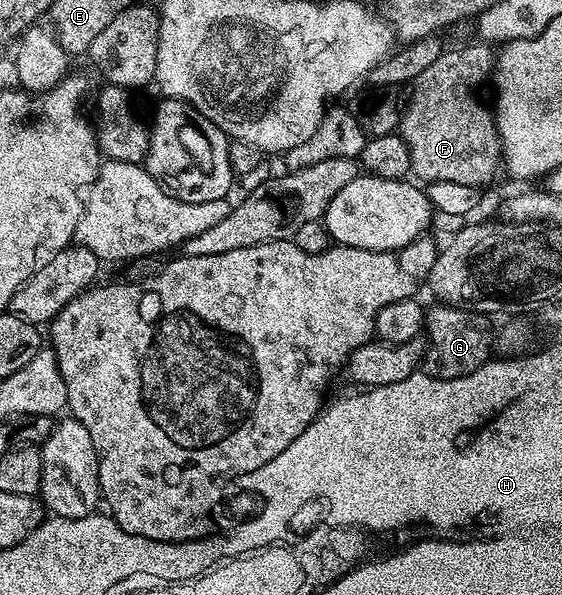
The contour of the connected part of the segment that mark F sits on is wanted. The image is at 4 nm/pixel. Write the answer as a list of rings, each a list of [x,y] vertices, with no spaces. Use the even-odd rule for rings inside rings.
[[[473,41],[467,47],[462,47],[459,51],[450,51],[450,49],[443,50],[440,57],[436,57],[436,61],[432,61],[432,65],[428,65],[428,69],[424,69],[424,73],[420,73],[420,77],[416,77],[413,81],[412,86],[409,88],[410,91],[410,104],[405,104],[404,110],[402,111],[402,121],[400,124],[400,134],[404,142],[408,145],[410,150],[410,169],[411,172],[420,178],[426,179],[427,184],[432,183],[455,183],[456,185],[468,185],[475,189],[481,189],[485,183],[490,183],[494,179],[494,174],[497,173],[498,167],[503,166],[504,160],[502,157],[502,144],[498,138],[498,126],[494,123],[494,113],[489,106],[486,107],[481,103],[480,100],[474,96],[474,91],[470,87],[478,87],[482,82],[491,78],[494,70],[494,60],[496,58],[496,51],[491,44],[485,41]]]

